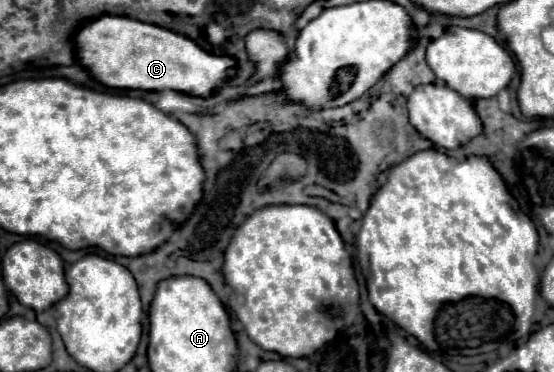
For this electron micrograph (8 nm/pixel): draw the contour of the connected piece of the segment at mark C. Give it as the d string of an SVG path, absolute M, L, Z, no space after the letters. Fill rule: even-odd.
M100 16L88 24L84 24L76 34L76 46L78 46L78 62L90 70L90 74L110 86L110 88L124 88L124 90L176 90L190 96L208 98L216 90L222 88L222 84L228 78L236 76L236 60L232 56L214 56L204 52L194 40L176 34L172 30L130 20L126 16Z

